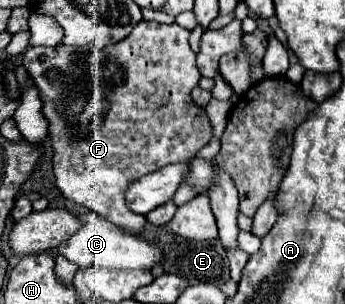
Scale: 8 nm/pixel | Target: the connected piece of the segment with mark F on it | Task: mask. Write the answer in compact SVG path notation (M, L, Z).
M139 21L127 39L101 51L57 45L29 47L23 55L23 67L35 79L43 99L43 113L49 121L49 139L55 151L55 185L63 197L127 231L141 231L145 225L145 217L125 205L127 185L165 165L189 161L211 139L211 123L205 109L191 101L191 89L197 87L201 75L187 37L189 31L177 23L161 25L157 21Z

